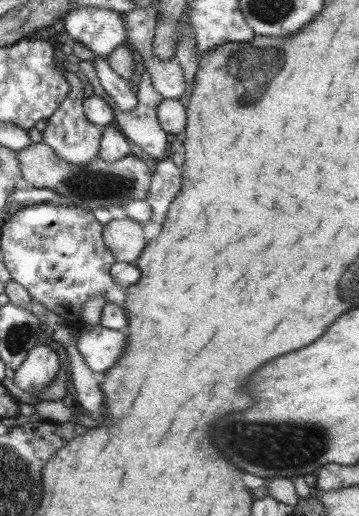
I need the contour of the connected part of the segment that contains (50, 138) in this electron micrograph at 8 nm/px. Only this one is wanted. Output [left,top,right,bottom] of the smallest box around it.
[41,67,101,165]

